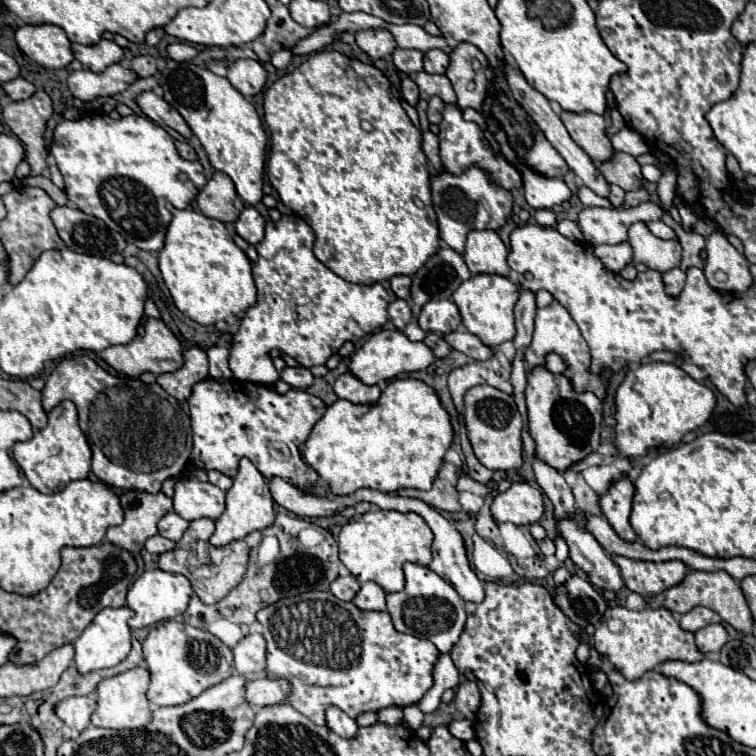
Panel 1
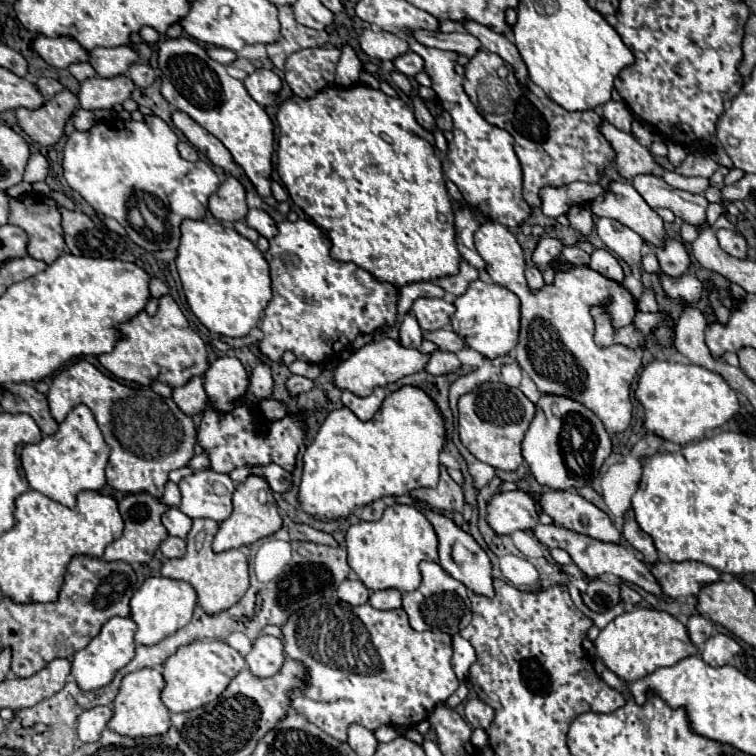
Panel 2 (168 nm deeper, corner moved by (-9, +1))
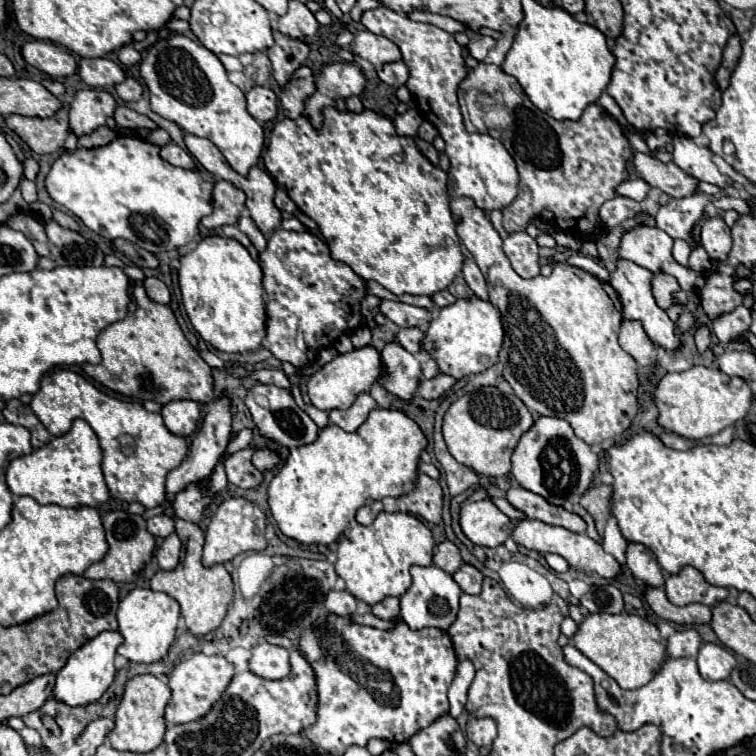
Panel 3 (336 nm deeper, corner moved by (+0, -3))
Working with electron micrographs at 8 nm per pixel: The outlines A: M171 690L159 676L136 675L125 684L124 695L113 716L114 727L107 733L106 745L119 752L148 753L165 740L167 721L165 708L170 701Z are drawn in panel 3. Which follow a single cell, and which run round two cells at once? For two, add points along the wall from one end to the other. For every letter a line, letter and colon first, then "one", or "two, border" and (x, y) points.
A: one

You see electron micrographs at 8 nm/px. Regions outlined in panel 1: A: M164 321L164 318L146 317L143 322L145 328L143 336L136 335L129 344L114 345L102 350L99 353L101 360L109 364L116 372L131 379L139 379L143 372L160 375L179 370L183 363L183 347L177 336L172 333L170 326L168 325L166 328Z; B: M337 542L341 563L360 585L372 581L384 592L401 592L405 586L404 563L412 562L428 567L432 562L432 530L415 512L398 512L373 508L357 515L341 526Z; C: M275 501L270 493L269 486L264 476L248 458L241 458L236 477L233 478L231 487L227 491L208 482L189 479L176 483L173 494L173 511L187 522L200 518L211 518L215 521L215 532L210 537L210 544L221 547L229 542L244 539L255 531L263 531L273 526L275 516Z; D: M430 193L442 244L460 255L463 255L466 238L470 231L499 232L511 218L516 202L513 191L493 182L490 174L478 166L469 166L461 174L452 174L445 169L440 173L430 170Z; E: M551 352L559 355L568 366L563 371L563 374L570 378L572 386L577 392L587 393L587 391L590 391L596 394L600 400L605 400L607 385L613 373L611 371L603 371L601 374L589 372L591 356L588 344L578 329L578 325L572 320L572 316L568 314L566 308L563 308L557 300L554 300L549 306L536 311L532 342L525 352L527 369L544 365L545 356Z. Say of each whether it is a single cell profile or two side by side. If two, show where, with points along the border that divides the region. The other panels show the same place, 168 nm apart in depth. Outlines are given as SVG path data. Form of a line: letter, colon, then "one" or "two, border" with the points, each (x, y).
A: one
B: one
C: two, border (225, 491), (225, 510), (214, 520)
D: one
E: one

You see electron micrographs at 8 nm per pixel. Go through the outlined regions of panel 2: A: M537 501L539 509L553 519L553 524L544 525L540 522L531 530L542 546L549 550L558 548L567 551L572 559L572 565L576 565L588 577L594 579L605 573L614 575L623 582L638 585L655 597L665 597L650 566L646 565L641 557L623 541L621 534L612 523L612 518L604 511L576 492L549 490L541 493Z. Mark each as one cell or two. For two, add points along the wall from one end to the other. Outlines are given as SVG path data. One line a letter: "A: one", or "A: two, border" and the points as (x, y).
A: two, border (553, 524), (559, 524), (608, 542), (622, 541)

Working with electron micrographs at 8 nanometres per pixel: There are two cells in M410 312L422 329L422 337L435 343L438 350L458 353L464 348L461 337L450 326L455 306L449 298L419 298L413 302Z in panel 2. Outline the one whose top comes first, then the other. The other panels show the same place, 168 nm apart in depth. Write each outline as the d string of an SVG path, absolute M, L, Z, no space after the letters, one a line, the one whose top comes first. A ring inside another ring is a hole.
M419 298L413 302L410 312L424 331L450 328L455 306L449 298Z
M452 328L437 329L436 331L422 330L422 337L430 343L435 343L438 350L448 353L458 353L464 348L461 337Z

